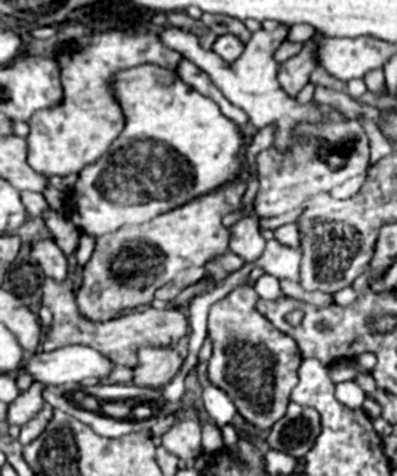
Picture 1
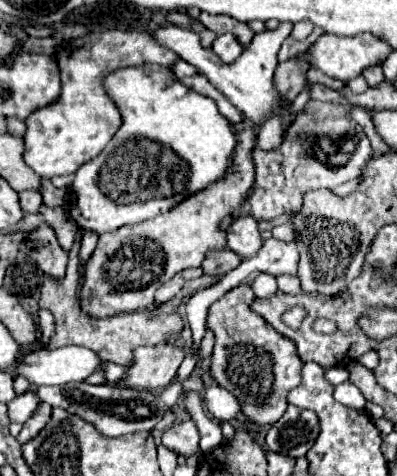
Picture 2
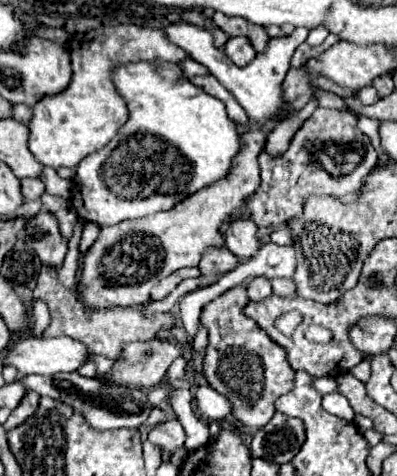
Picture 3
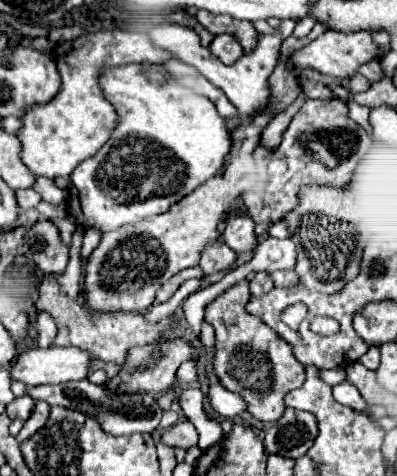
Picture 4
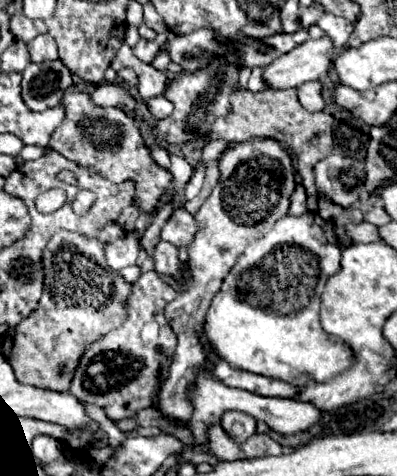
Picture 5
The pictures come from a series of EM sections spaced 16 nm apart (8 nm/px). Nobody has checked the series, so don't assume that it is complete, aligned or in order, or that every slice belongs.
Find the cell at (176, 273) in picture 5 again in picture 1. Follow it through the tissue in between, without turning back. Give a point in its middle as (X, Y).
(246, 241)

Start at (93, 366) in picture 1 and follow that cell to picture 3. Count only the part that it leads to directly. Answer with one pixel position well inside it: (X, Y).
(32, 356)

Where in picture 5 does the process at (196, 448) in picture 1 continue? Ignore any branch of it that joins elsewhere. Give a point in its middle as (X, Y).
(145, 50)

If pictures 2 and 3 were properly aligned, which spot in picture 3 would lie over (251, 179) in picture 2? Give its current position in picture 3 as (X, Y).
(255, 183)

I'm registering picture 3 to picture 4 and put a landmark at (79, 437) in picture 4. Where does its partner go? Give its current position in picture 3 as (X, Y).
(66, 428)

